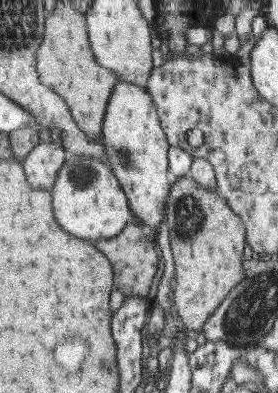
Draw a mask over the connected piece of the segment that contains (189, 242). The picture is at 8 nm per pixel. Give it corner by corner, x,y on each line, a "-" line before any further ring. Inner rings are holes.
191,176
173,181
167,201
167,223
173,258
176,261
175,307
185,331
200,331
206,320
246,274
241,253
246,233
242,218
229,209
218,193
202,188

